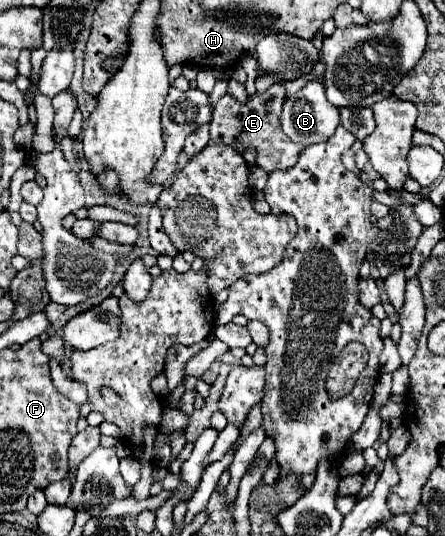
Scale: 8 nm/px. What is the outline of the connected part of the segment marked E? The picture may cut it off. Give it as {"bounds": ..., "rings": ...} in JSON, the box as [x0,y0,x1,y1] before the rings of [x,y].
{"bounds":[211,83,303,173],"rings":[[[275,83],[265,93],[249,95],[245,103],[237,101],[231,93],[225,93],[217,105],[213,107],[213,119],[211,119],[211,143],[217,145],[231,145],[237,149],[237,153],[243,155],[247,147],[253,147],[257,151],[255,165],[261,167],[265,173],[277,171],[277,169],[289,169],[297,163],[299,153],[303,151],[301,145],[295,145],[279,127],[279,115],[285,99],[283,85]]]}

